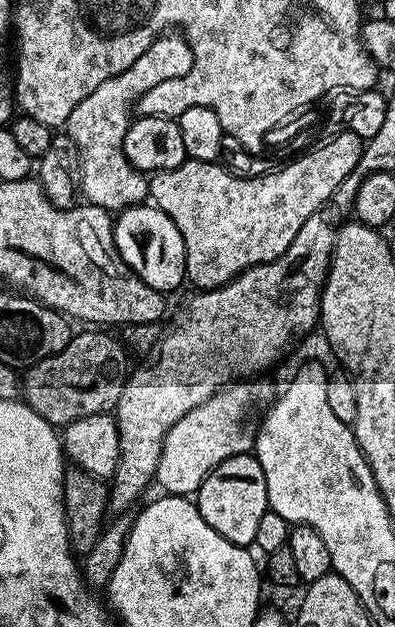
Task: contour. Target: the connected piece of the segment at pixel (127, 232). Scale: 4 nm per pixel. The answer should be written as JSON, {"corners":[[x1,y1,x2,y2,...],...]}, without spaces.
{"corners":[[138,202,124,209,116,217,113,237,121,260,127,262,131,271,147,286,162,294,169,294,172,288,180,286,181,280,183,284,186,279,183,238,175,222,171,222,171,218,167,218,161,208]]}

